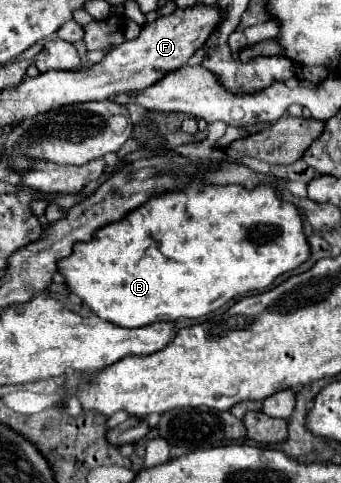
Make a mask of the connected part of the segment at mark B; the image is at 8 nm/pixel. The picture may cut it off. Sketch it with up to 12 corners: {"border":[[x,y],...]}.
{"border":[[201,180],[73,246],[99,318],[201,318],[307,262],[271,184]]}

